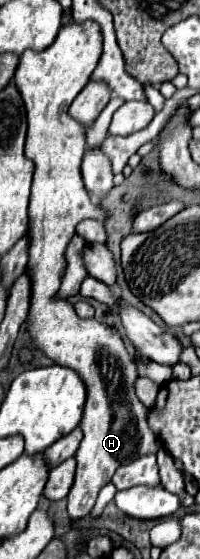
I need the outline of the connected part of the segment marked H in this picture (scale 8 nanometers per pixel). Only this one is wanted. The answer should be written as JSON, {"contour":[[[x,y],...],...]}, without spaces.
{"contour":[[[86,21],[84,25],[68,23],[60,29],[56,41],[40,51],[40,53],[24,53],[20,57],[20,65],[16,69],[16,87],[22,95],[22,101],[26,105],[26,115],[28,115],[28,137],[26,137],[26,157],[34,161],[36,171],[32,179],[32,195],[30,195],[30,207],[28,207],[28,265],[26,265],[26,275],[30,277],[30,309],[26,317],[26,331],[30,335],[32,347],[40,349],[46,357],[50,357],[56,365],[70,367],[76,371],[84,385],[86,385],[86,405],[84,405],[84,415],[80,421],[80,429],[84,433],[84,439],[76,451],[76,479],[74,485],[68,493],[68,513],[72,519],[80,519],[88,515],[96,503],[98,491],[112,479],[114,471],[130,463],[138,457],[156,453],[160,449],[158,439],[154,433],[150,433],[150,427],[146,425],[146,407],[140,403],[140,399],[134,393],[134,381],[138,377],[134,361],[130,359],[122,337],[106,327],[106,324],[91,319],[78,319],[74,313],[74,307],[68,299],[58,299],[58,289],[62,283],[62,275],[66,271],[66,245],[74,237],[74,227],[82,219],[106,219],[106,209],[100,209],[94,205],[94,201],[88,197],[82,175],[80,175],[80,165],[82,157],[86,151],[86,141],[82,133],[82,127],[78,121],[68,117],[68,107],[76,99],[76,95],[84,89],[84,85],[90,81],[90,73],[94,71],[94,65],[98,63],[98,57],[102,53],[102,35],[98,25],[94,21]]]}

